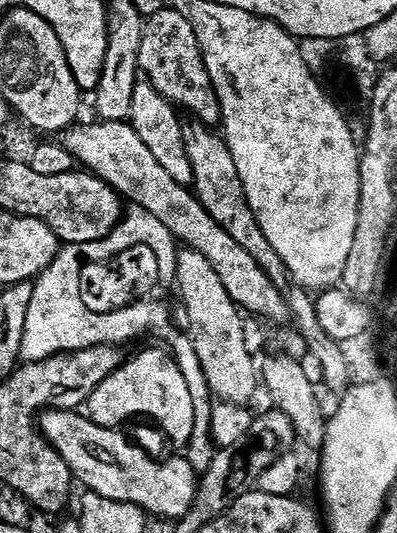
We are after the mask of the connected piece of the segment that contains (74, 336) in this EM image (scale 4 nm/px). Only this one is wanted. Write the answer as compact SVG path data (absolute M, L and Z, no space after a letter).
M63 245L59 254L53 259L53 263L39 274L34 282L35 290L33 299L29 303L29 315L25 315L25 339L23 340L23 352L21 354L24 362L44 361L58 353L71 353L74 349L91 349L94 345L122 346L122 341L129 341L133 337L143 333L152 333L155 337L171 337L175 329L171 326L171 313L156 299L141 300L141 311L139 313L120 313L112 317L91 317L91 312L79 305L79 289L75 289L75 273L79 273L79 265L75 265L75 249L70 245Z

